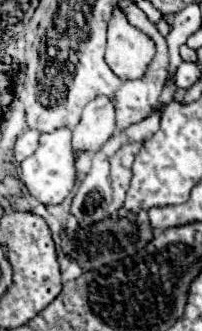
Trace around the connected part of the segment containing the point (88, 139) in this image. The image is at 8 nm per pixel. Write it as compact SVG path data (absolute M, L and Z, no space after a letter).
M94 98L86 104L78 126L72 130L74 152L94 152L114 134L114 106L110 98Z

